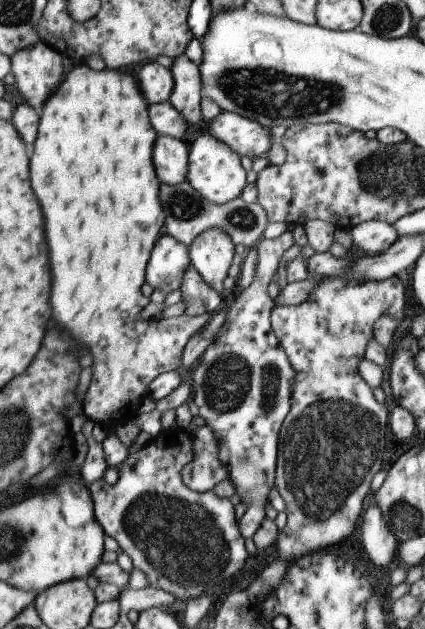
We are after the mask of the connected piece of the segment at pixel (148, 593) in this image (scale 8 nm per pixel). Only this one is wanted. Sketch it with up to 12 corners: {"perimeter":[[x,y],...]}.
{"perimeter":[[126,587],[118,596],[123,612],[172,606],[175,597],[163,589]]}

